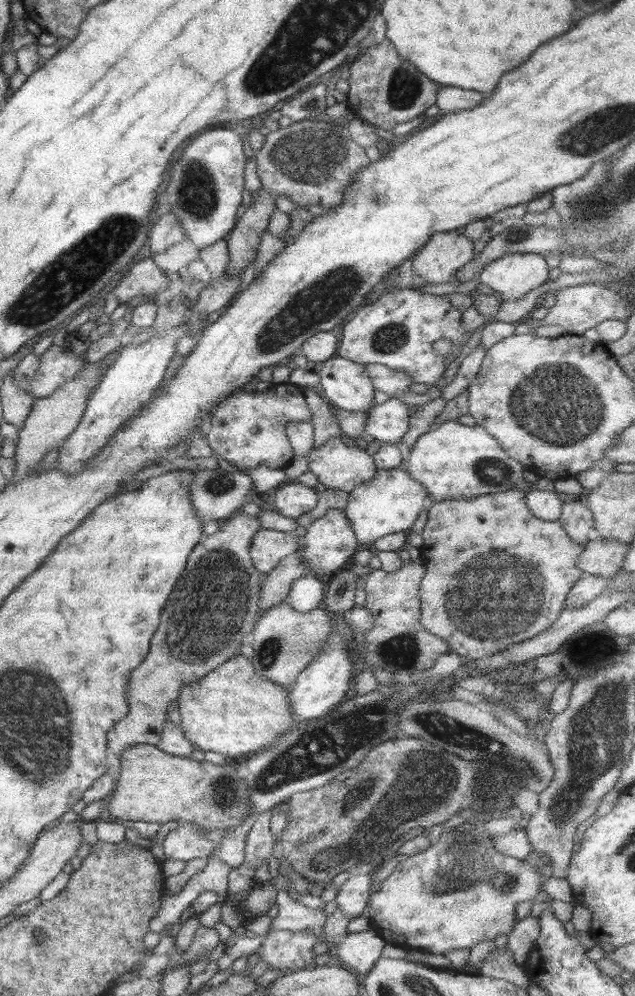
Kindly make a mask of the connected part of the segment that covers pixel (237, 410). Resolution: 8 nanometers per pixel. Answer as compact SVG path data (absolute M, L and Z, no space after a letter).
M275 389L272 392L235 392L220 402L220 406L214 410L209 418L205 432L206 442L213 450L215 456L221 461L222 465L235 470L245 471L251 468L258 468L262 463L270 468L285 469L289 466L295 456L290 442L286 437L284 427L287 422L306 422L312 420L312 412L308 409L304 396L295 393L287 393L283 389Z

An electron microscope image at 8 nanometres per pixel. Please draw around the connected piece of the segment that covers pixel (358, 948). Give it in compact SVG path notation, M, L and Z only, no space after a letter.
M374 929L345 934L337 944L337 962L362 979L381 957L385 943Z

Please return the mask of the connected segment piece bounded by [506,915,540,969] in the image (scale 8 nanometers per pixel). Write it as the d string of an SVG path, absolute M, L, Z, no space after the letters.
M531 915L517 921L514 930L508 935L506 947L523 969L526 969L530 951L538 936L540 936L539 918L532 918Z

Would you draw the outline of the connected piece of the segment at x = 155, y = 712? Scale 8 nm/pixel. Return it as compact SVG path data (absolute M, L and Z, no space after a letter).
M240 511L234 517L221 521L215 533L210 536L203 534L198 544L192 549L186 570L182 572L184 606L182 606L182 578L180 578L162 610L160 624L151 640L152 644L150 644L147 657L134 670L134 674L130 674L127 692L128 714L107 732L107 748L110 748L116 756L120 757L125 750L132 748L135 744L156 747L164 723L167 719L170 720L168 708L179 699L181 688L200 680L229 658L240 654L238 649L249 640L257 623L257 612L260 610L262 573L256 570L250 554L253 536L260 528L259 516L246 515Z

